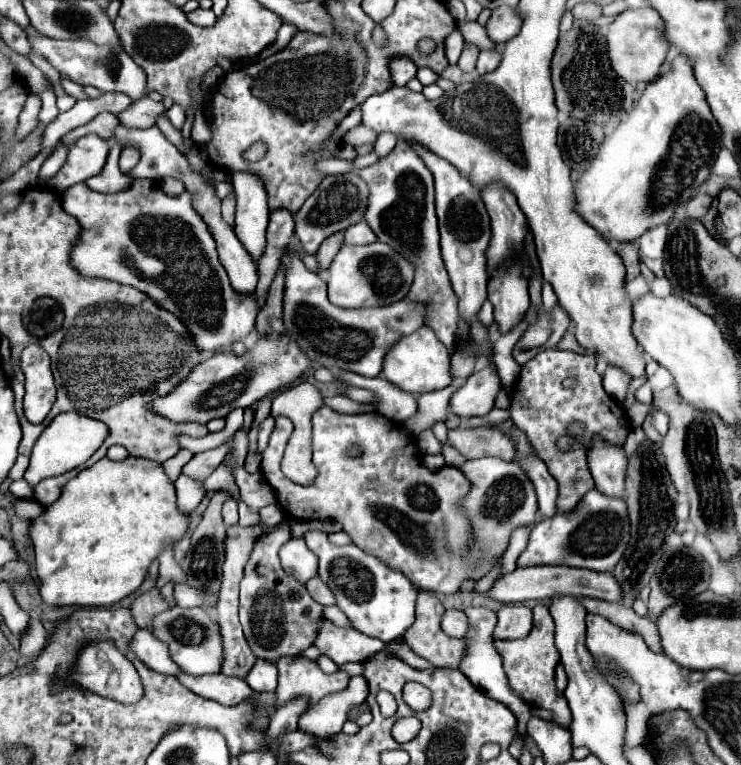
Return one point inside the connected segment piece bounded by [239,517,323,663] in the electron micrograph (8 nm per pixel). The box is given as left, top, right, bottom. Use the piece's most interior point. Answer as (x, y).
(279, 618)

